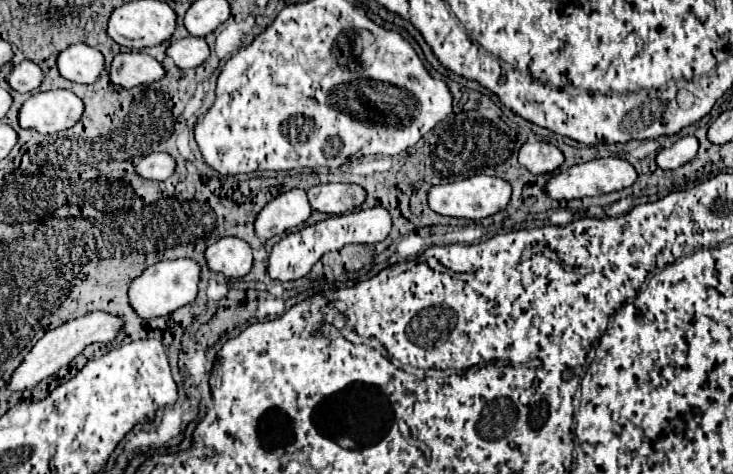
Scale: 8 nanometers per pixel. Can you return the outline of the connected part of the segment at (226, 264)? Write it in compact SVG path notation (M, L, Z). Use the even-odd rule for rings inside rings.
M223 237L205 253L209 267L231 279L245 277L253 267L253 249L237 237Z

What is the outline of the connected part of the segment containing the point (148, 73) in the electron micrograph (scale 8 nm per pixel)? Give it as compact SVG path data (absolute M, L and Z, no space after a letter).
M143 51L119 53L111 63L111 81L121 87L149 85L165 77L163 65Z

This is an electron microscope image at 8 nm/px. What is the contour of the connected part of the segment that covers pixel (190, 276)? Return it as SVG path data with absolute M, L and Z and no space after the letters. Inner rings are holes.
M175 259L175 261L155 263L147 267L145 273L131 283L131 289L129 289L131 307L143 319L169 315L171 311L195 301L199 279L201 279L199 275L201 275L201 265L195 259Z

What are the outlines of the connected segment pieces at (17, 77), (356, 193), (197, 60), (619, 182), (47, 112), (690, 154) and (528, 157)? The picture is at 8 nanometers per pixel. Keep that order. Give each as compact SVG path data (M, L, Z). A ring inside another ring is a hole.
M21 61L19 65L13 67L9 77L9 85L19 93L35 91L41 85L41 81L43 81L43 71L33 61Z
M329 183L311 187L307 191L307 197L315 211L329 215L343 215L363 205L367 193L361 185L355 183Z
M185 37L177 43L171 43L167 49L167 55L179 65L181 69L197 69L209 59L209 45L201 37Z
M609 157L609 159L595 159L589 163L581 163L567 169L565 173L555 175L551 181L547 181L545 191L553 199L579 199L579 197L595 197L611 191L621 191L625 187L631 187L635 181L637 181L637 171L631 163L627 163L625 159Z
M57 89L31 95L19 111L19 123L21 127L37 129L43 135L59 133L73 127L83 111L83 101L73 91Z
M693 135L681 137L673 147L659 151L657 165L661 169L677 169L677 167L685 165L687 161L691 161L697 155L697 149L699 149L697 137L693 137Z
M527 141L519 151L519 163L533 175L553 173L563 165L563 161L563 153L553 143L545 141Z

